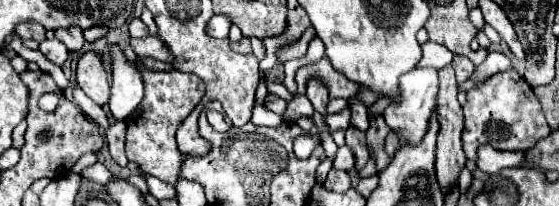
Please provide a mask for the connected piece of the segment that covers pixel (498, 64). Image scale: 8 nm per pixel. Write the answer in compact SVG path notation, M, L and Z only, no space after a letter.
M490 53L488 59L482 63L482 67L478 67L474 71L472 77L474 79L486 79L486 77L498 73L498 71L508 71L508 69L514 69L510 57L506 57L504 53Z

